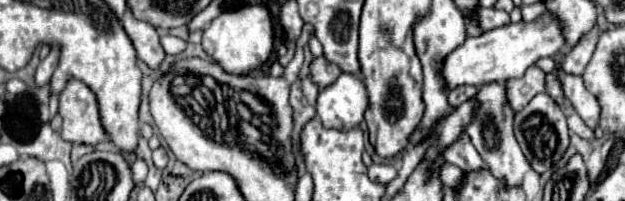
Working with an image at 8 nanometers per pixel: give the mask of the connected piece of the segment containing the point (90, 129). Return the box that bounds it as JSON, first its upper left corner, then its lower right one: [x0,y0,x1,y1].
[59,78,107,144]

